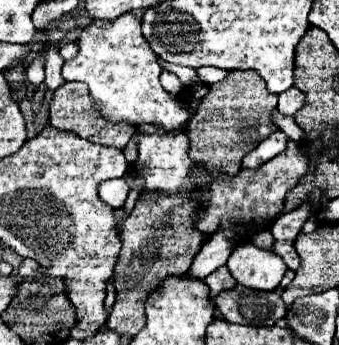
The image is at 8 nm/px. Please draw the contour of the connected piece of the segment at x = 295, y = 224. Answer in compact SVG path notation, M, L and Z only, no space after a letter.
M295 209L293 213L281 215L271 225L271 233L275 237L275 245L273 245L271 251L277 253L291 271L295 271L301 263L293 243L295 243L299 231L301 231L303 221L307 221L313 213L315 213L315 209Z

